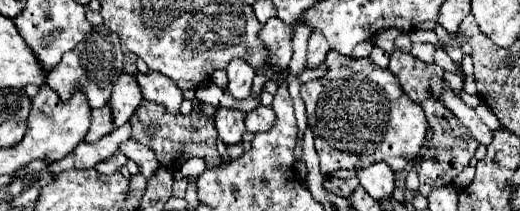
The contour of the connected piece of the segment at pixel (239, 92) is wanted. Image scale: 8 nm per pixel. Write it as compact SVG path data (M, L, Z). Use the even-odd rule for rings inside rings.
M234 59L228 67L228 91L232 93L234 99L242 101L250 97L252 89L252 79L254 79L254 69L242 59Z

